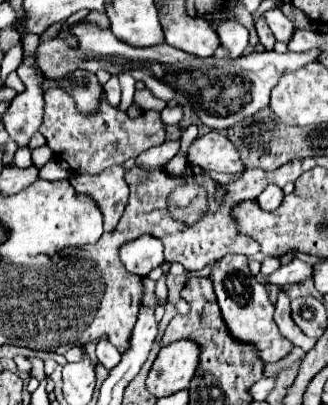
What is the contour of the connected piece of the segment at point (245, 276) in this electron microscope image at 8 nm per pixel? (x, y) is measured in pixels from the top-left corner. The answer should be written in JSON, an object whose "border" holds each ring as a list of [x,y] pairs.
{"border":[[[226,255],[218,263],[214,263],[210,271],[210,281],[214,283],[214,293],[222,309],[222,319],[226,321],[226,327],[230,329],[230,333],[234,333],[234,337],[258,345],[258,355],[266,363],[282,359],[292,349],[292,343],[280,335],[272,319],[274,305],[268,301],[264,285],[250,273],[248,259],[244,255]]]}

